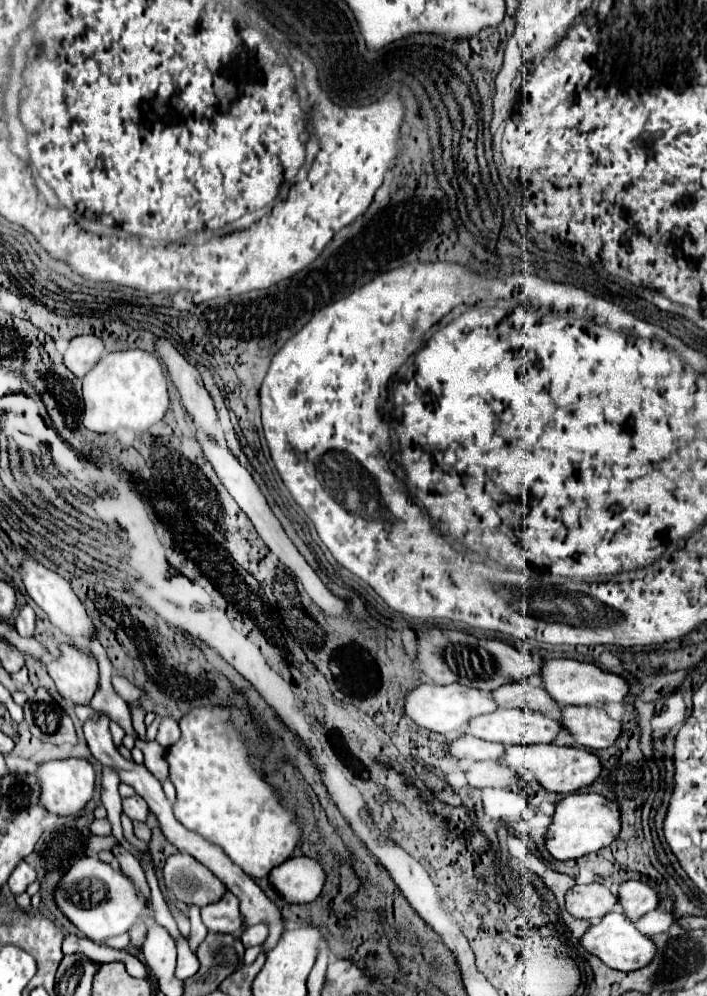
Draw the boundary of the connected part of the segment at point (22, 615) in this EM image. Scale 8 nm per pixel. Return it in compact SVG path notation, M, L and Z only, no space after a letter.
M21 605L15 615L15 629L21 637L31 637L35 629L35 613L29 605Z

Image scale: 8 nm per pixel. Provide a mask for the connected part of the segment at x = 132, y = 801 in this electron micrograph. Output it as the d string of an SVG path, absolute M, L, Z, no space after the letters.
M139 795L129 797L129 799L123 799L123 811L125 811L125 815L131 821L141 821L141 823L147 823L147 817L151 813L149 811L149 805Z

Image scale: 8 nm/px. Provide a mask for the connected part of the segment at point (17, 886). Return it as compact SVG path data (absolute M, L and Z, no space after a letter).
M21 861L15 867L15 871L11 873L11 877L9 877L7 883L9 883L11 891L17 895L17 893L23 893L27 889L27 885L33 883L33 881L35 881L35 869L31 865L27 865L25 861Z

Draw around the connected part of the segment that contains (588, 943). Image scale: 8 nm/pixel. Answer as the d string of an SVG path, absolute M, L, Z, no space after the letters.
M613 911L601 919L601 923L595 923L589 927L589 931L581 939L583 947L587 947L593 955L603 959L609 967L619 971L635 971L641 967L647 967L653 961L653 955L657 953L657 945L653 939L649 939L645 933L641 933L635 923L621 911Z

